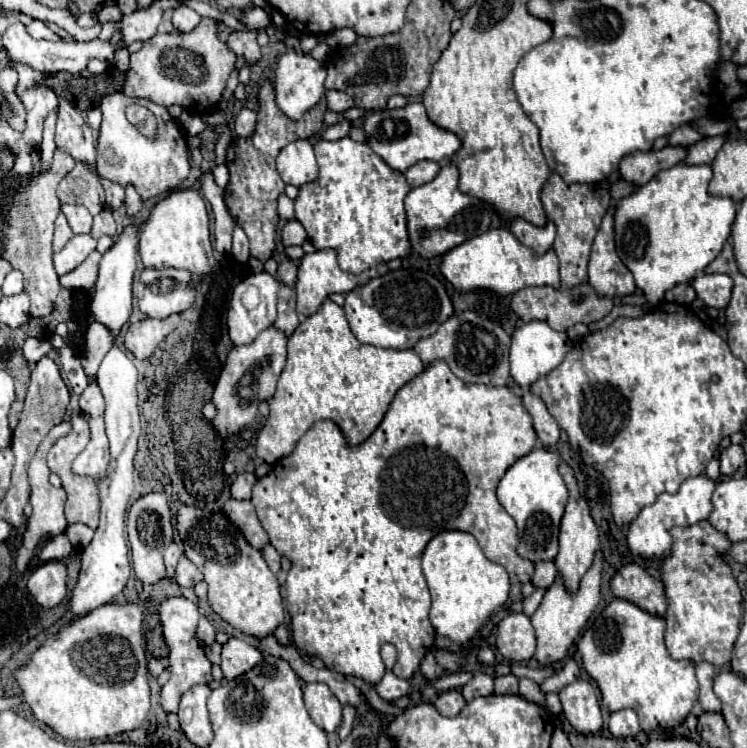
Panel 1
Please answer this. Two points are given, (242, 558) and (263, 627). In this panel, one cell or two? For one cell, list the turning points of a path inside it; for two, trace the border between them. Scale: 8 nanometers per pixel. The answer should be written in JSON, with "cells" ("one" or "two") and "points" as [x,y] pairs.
{"cells":"one","points":[[250,585],[264,601],[260,612],[258,624]]}

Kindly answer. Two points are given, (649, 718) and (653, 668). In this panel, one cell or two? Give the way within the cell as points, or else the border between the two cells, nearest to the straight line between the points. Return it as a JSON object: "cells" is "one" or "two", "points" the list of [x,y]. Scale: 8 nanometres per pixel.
{"cells":"one","points":[[641,692]]}

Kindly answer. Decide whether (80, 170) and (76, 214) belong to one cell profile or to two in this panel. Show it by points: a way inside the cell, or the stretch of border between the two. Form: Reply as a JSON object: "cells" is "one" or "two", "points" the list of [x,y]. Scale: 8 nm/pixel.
{"cells":"two","points":[[62,204],[83,205],[83,207],[86,207],[91,212],[91,215],[94,216]]}

